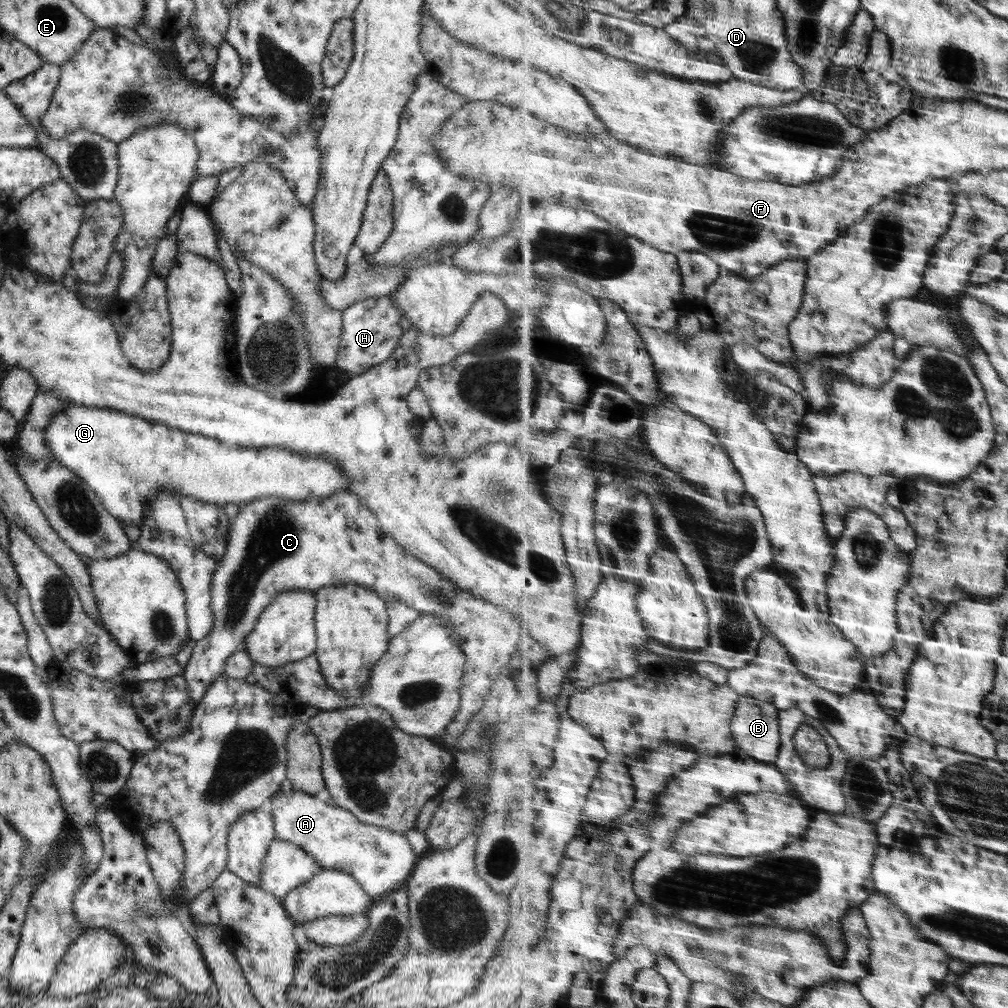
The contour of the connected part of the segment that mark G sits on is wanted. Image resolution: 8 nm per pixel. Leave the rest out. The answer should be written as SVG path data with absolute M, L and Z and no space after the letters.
M68 403L66 409L52 415L45 427L46 444L54 457L77 474L96 493L102 506L121 524L141 525L146 503L160 489L174 489L198 500L226 506L228 502L245 505L262 497L288 497L305 501L329 497L333 492L348 491L348 482L342 470L326 458L312 458L284 448L241 448L218 442L198 434L186 434L170 429L157 421L148 421L134 415L100 408Z

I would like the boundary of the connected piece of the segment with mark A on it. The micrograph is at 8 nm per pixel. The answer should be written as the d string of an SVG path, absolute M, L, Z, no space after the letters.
M296 789L280 793L278 790L266 807L272 816L276 839L305 850L322 867L354 876L371 900L377 901L403 886L412 874L418 856L404 835L360 822L348 810L330 806L316 795Z

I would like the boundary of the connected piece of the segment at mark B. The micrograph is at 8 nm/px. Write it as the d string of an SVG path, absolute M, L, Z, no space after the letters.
M741 696L736 715L734 715L733 730L737 736L738 753L746 752L764 762L776 763L781 753L781 710L774 703L762 699Z

